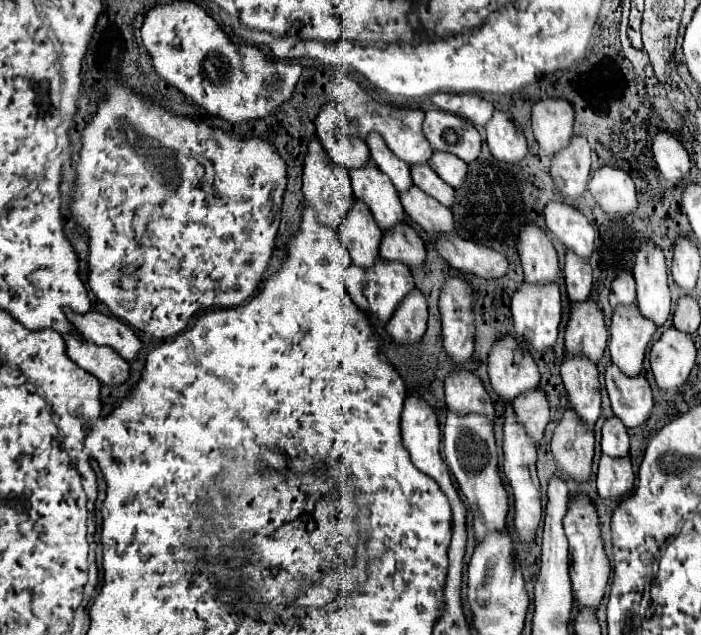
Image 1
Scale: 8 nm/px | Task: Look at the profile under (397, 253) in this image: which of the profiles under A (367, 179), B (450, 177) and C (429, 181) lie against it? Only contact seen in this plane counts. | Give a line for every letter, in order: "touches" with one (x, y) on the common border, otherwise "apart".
A: touches (394, 225)
B: apart
C: apart

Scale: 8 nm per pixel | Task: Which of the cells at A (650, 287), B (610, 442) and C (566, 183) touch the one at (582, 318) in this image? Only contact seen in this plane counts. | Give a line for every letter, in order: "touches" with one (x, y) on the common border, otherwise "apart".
A: apart
B: apart
C: apart

